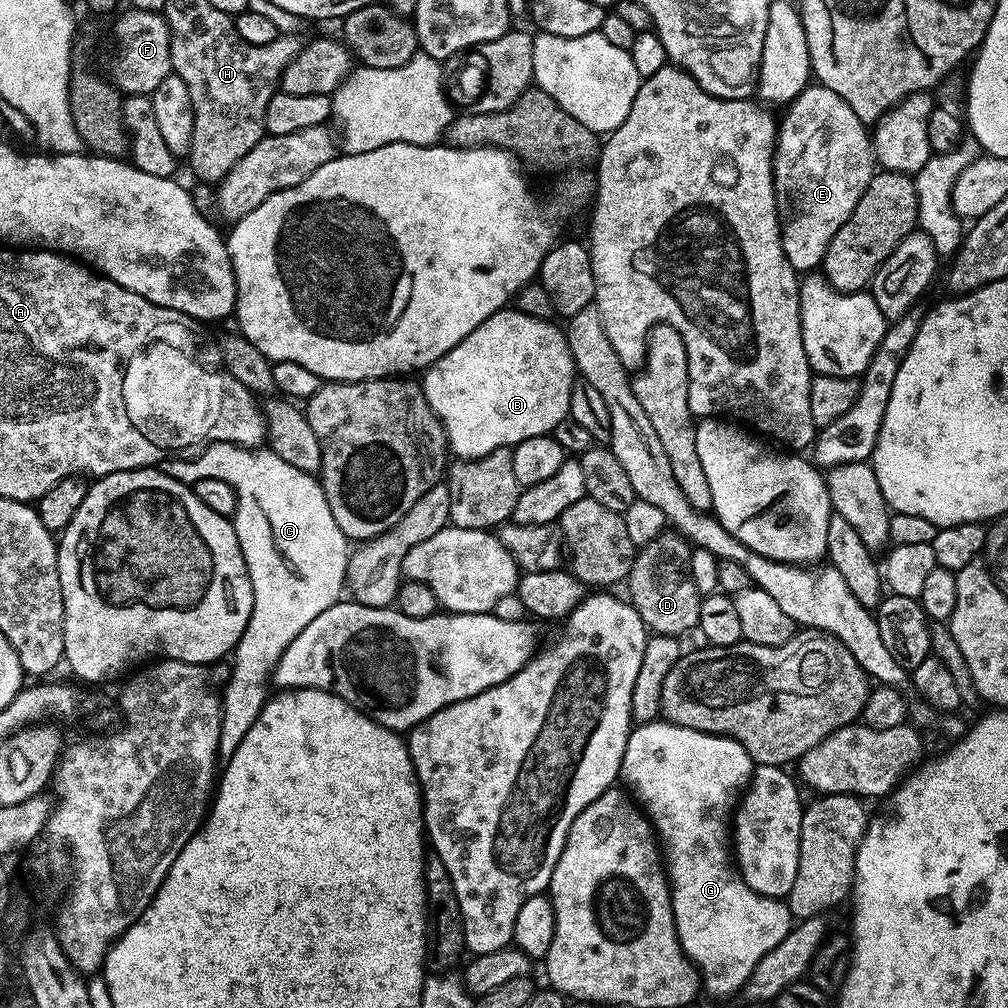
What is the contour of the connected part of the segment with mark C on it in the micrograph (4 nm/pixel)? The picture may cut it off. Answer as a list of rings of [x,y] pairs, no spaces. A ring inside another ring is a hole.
[[[218,442],[205,448],[199,456],[165,460],[162,464],[162,470],[170,478],[180,480],[189,486],[194,486],[202,478],[218,478],[222,482],[226,482],[226,486],[230,486],[236,491],[236,515],[234,517],[234,523],[236,533],[238,534],[238,546],[242,550],[242,558],[246,562],[246,570],[250,574],[252,593],[254,594],[254,606],[250,614],[250,622],[246,626],[242,638],[236,643],[234,649],[236,661],[231,661],[228,682],[222,688],[222,703],[220,705],[220,756],[227,758],[234,754],[234,750],[238,750],[238,745],[242,743],[242,738],[246,738],[246,730],[250,730],[250,726],[254,726],[258,714],[264,709],[264,702],[270,695],[268,684],[270,688],[270,681],[273,679],[276,663],[278,662],[278,658],[282,658],[286,646],[290,646],[290,642],[294,642],[294,638],[298,638],[298,634],[302,634],[302,630],[306,630],[306,626],[310,626],[310,622],[314,622],[314,618],[318,618],[318,614],[322,614],[322,610],[334,606],[341,599],[342,593],[346,588],[350,541],[348,537],[342,534],[342,530],[338,530],[338,522],[334,522],[334,514],[330,514],[330,506],[326,502],[326,494],[324,493],[323,486],[320,485],[319,479],[311,472],[298,470],[298,466],[290,466],[290,462],[278,458],[278,454],[274,454],[267,447],[243,448],[230,442]]]

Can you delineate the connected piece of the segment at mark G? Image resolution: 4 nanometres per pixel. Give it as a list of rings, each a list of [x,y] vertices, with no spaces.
[[[657,718],[651,724],[636,724],[629,731],[620,770],[631,795],[652,821],[666,865],[676,933],[685,956],[700,973],[703,991],[712,996],[732,996],[735,992],[737,995],[758,962],[786,938],[794,923],[783,899],[763,896],[746,886],[734,859],[734,813],[752,779],[754,765],[750,754],[728,736],[690,730]]]

